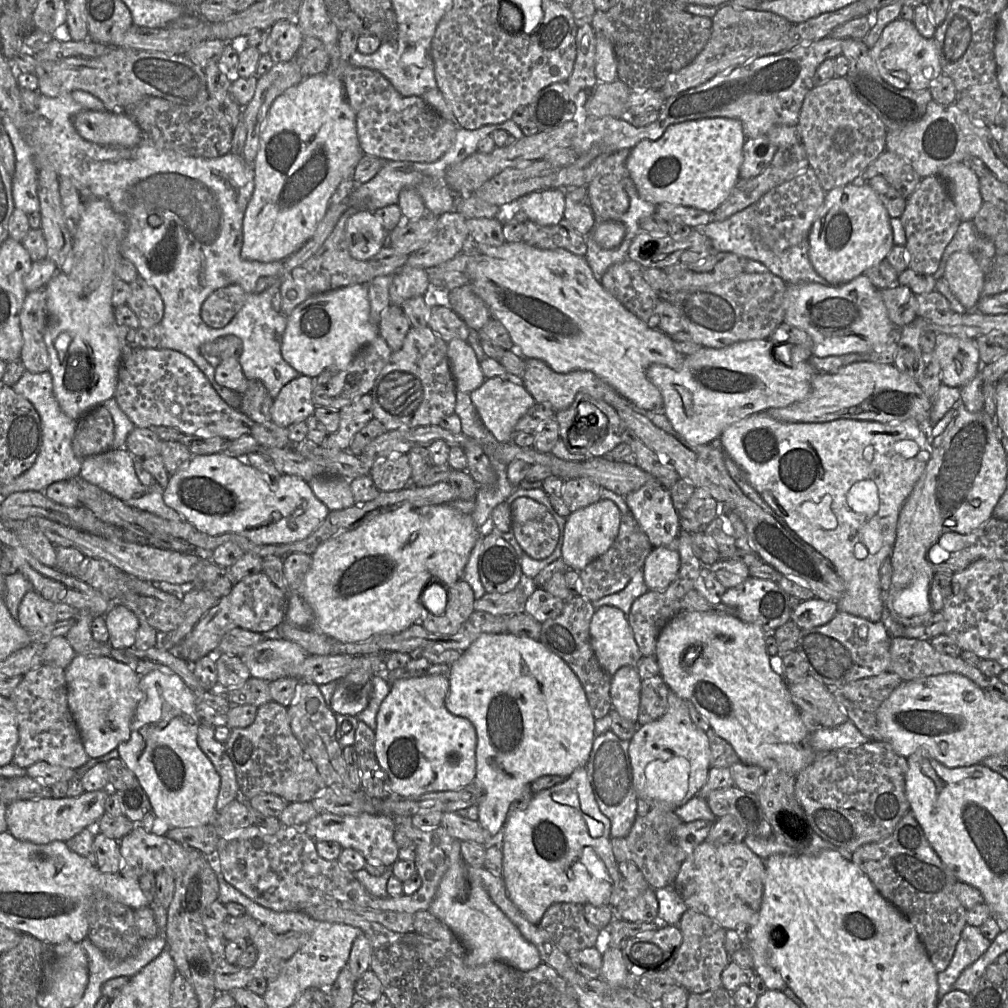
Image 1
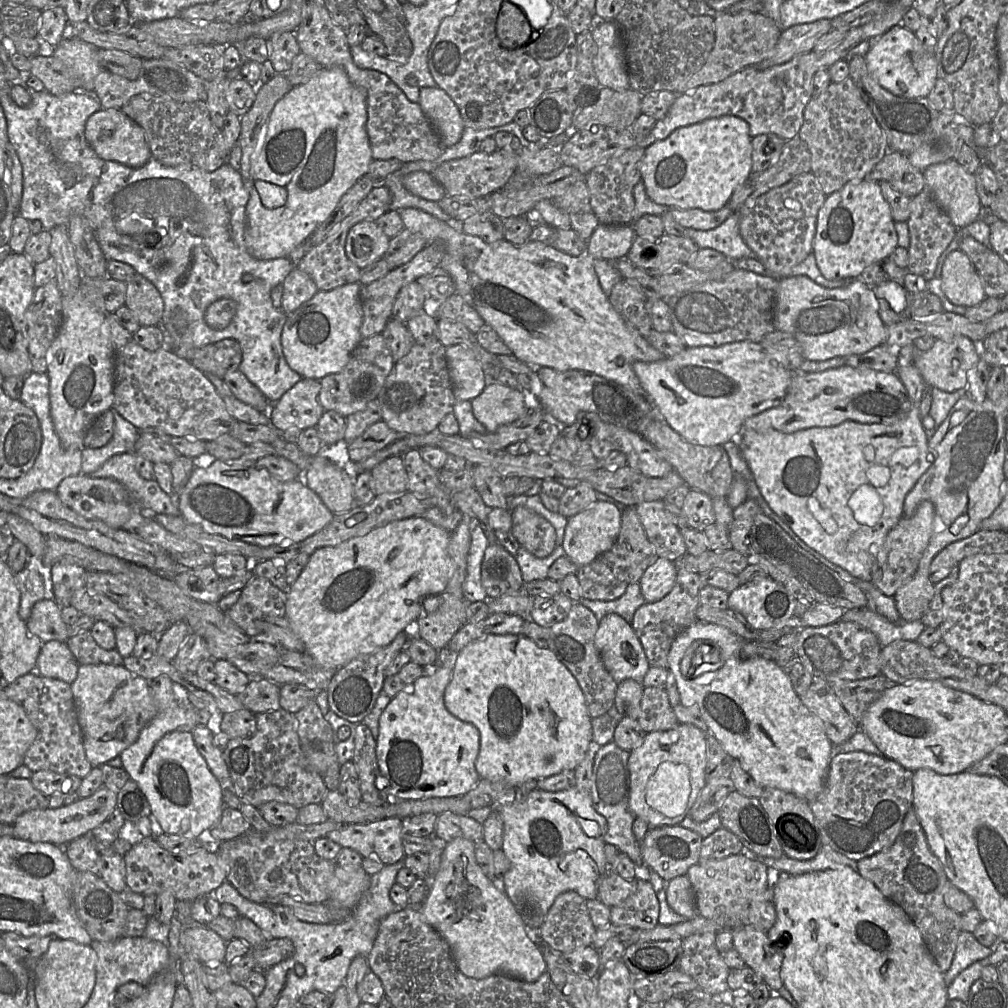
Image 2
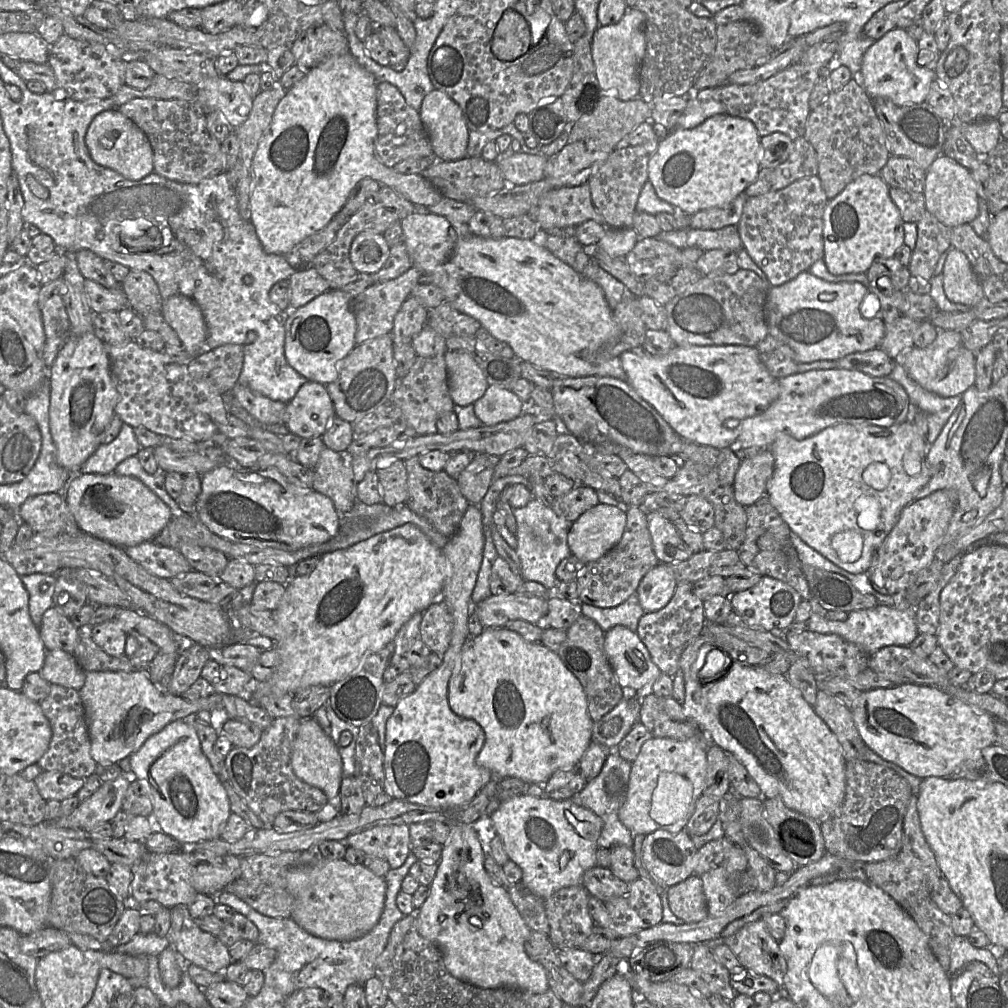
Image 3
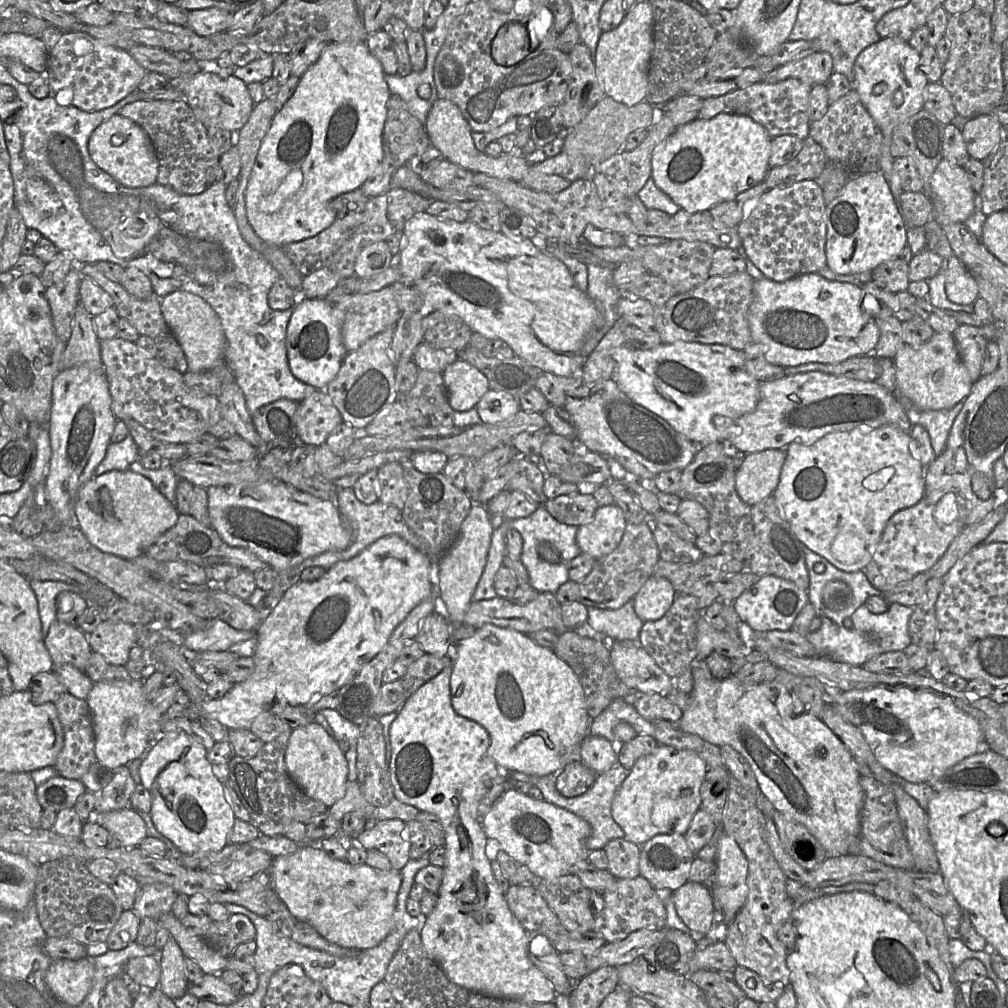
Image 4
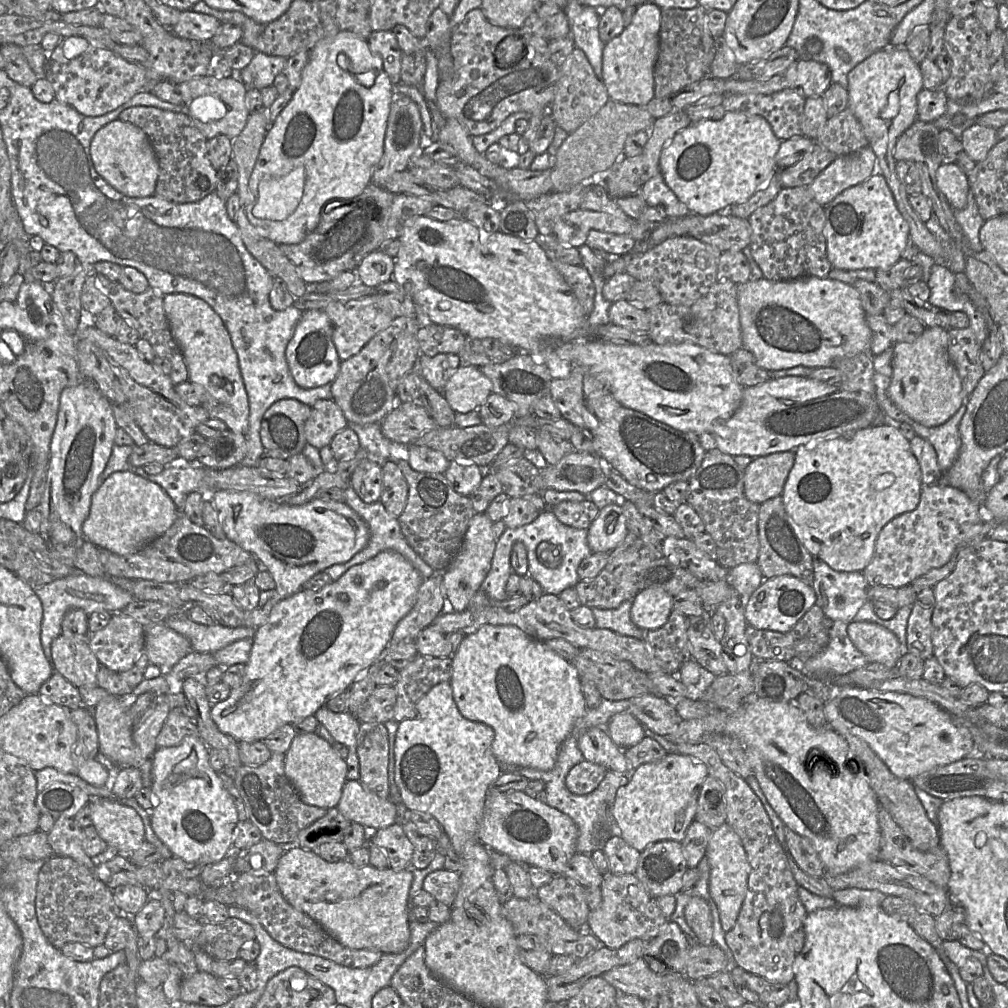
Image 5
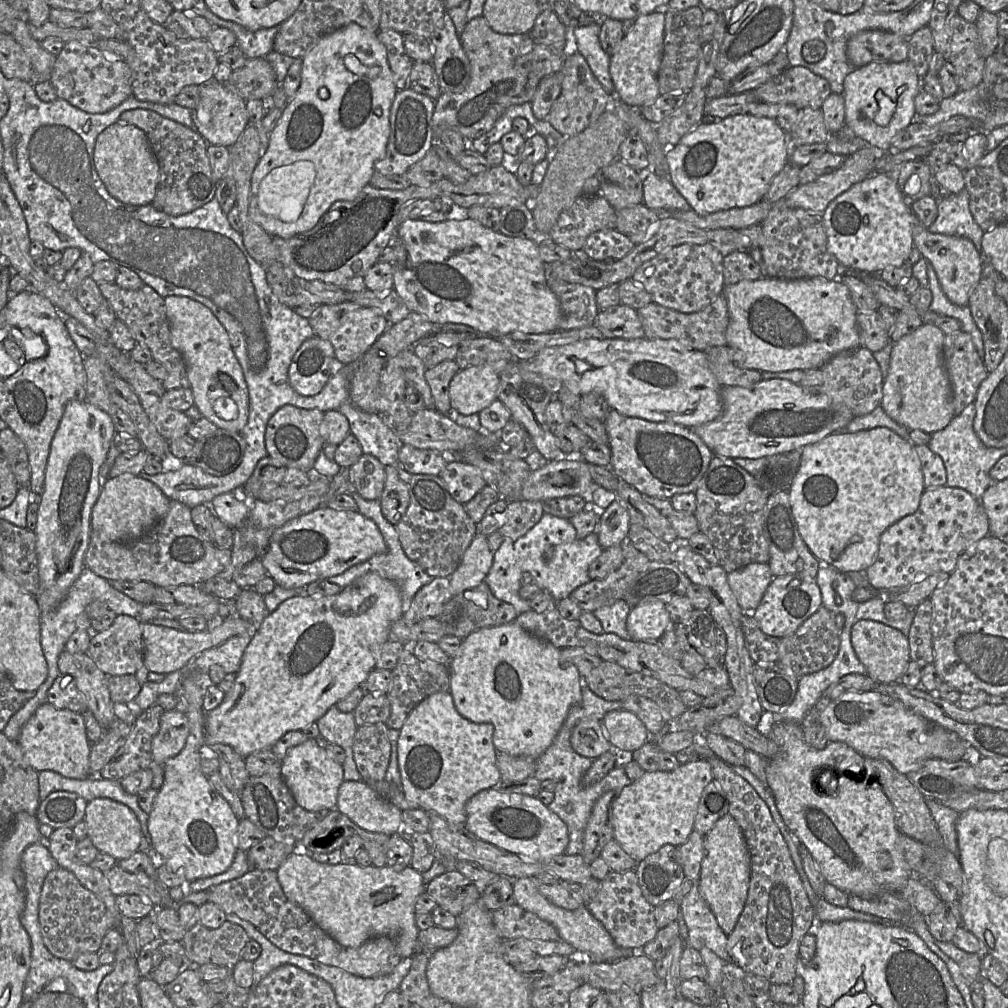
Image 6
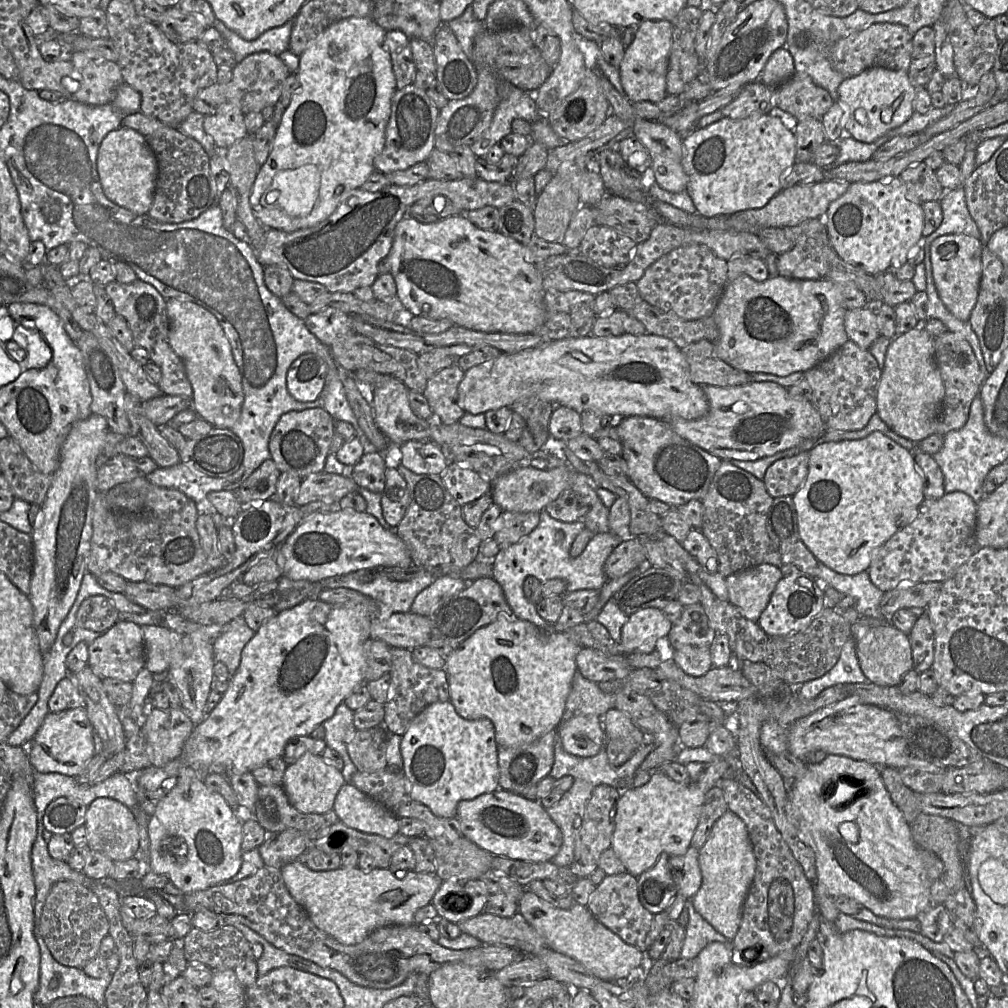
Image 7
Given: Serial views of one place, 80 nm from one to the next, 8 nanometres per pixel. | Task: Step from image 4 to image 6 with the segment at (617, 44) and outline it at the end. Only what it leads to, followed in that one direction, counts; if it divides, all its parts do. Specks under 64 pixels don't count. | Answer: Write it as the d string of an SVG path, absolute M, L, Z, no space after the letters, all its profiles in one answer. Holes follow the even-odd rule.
M665 9L639 16L627 32L617 51L610 56L610 75L615 97L630 106L642 107L653 103L659 96L658 71L660 68L665 30Z

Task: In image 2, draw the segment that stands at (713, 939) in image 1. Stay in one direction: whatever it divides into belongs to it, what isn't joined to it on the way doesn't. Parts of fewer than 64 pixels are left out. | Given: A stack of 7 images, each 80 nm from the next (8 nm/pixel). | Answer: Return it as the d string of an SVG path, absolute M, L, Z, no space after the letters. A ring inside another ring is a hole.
M706 932L683 939L683 954L678 970L693 978L701 993L723 998L727 994L732 996L733 992L730 991L727 984L730 969L715 945L716 935L715 932Z

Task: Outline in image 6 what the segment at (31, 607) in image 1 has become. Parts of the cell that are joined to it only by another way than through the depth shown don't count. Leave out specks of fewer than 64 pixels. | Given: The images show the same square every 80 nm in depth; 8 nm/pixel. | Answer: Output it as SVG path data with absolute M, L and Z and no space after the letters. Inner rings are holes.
M65 649L59 656L58 668L60 674L74 678L77 689L86 700L87 709L103 729L118 719L108 689L108 676L96 666L87 652L72 654Z

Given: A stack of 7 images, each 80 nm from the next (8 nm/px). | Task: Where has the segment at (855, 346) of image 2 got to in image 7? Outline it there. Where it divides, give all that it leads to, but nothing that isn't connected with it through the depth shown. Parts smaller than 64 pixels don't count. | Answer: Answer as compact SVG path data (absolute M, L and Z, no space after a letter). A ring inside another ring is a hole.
M743 274L735 280L727 282L723 294L714 310L713 316L719 329L719 338L716 342L712 343L715 344L716 356L719 359L731 365L733 368L749 374L764 373L785 377L795 372L805 373L827 359L849 340L844 327L846 310L847 309L842 306L842 294L840 288L829 279L800 280L777 276L769 277L763 282L758 282L750 276Z

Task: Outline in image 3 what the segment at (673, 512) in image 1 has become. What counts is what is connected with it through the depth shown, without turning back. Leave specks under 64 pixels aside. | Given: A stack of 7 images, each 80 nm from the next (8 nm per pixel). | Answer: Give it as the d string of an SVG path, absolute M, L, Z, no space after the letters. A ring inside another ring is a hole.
M646 512L646 518L653 549L660 562L681 562L694 554L671 521L657 512Z

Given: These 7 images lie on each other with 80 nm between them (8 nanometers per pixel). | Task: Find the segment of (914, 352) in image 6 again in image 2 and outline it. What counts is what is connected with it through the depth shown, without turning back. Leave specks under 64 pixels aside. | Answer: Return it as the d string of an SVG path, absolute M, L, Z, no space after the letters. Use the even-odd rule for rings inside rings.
M960 336L951 340L936 339L928 351L917 354L915 364L928 386L945 392L954 392L966 389L970 371L979 359L979 345L965 336Z

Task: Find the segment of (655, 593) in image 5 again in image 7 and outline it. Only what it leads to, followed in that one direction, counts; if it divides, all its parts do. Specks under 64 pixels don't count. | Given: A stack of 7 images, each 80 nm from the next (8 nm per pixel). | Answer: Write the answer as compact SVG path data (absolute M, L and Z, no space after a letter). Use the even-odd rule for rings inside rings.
M645 608L633 613L622 627L619 654L653 652L658 639L668 636L672 624L658 608Z

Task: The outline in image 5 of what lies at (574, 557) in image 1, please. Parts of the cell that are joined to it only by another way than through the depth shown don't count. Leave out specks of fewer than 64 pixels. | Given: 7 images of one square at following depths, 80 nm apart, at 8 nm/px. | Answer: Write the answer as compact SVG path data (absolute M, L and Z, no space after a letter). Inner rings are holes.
M621 502L600 509L587 530L588 546L593 553L610 553L619 546L629 532Z

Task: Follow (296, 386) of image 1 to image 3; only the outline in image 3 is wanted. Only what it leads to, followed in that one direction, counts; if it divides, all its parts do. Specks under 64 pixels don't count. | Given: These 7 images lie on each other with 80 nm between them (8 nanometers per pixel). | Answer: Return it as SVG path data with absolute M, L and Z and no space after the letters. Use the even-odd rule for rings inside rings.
M308 380L286 404L284 425L300 438L322 437L335 416L325 385Z

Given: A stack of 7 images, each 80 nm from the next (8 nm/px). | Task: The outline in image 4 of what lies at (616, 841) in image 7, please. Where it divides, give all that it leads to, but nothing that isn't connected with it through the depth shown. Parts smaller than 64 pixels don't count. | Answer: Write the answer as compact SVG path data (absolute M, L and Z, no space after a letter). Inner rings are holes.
M659 745L653 753L639 758L617 790L612 802L612 817L624 831L624 839L641 846L658 834L685 835L695 813L700 809L700 790L706 772L705 761L690 750Z

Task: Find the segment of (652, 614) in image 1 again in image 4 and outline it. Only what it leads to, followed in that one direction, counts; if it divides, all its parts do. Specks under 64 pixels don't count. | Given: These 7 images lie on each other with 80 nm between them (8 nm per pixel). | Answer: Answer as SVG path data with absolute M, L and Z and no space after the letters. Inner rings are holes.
M676 592L673 604L662 618L643 623L638 643L671 678L683 673L696 658L697 622L701 615L702 611L696 609L686 596Z

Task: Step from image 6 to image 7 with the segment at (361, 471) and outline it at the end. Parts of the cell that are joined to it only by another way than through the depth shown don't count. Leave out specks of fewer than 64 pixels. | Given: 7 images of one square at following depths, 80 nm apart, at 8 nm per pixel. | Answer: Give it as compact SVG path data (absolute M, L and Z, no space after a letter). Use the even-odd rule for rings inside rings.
M364 452L361 459L353 465L350 476L358 487L382 494L386 485L386 469L381 453Z

